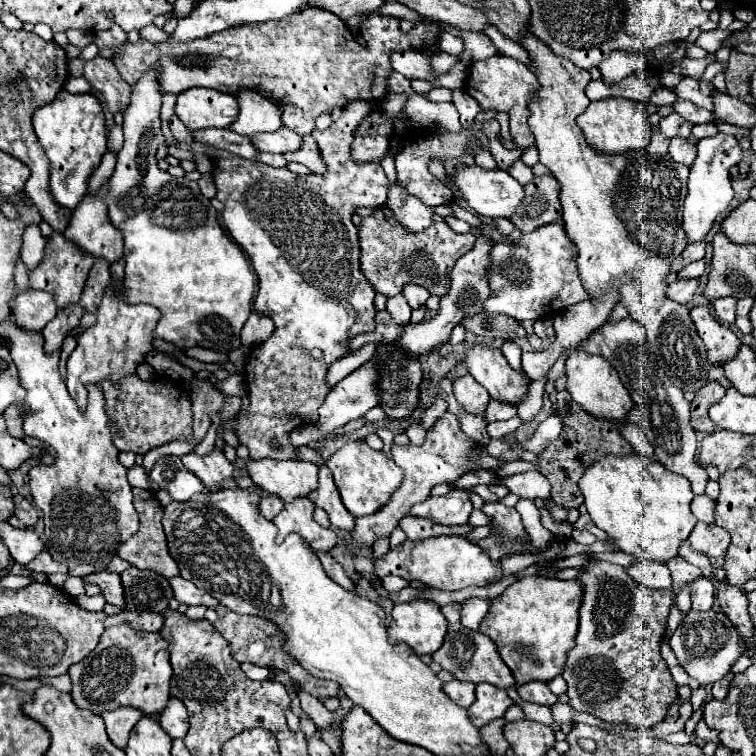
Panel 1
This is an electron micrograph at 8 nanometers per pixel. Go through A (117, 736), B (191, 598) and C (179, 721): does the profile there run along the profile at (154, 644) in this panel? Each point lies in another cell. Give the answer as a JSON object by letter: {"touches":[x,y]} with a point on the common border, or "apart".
{"A":{"touches":[125,705]},"B":"apart","C":{"touches":[163,707]}}

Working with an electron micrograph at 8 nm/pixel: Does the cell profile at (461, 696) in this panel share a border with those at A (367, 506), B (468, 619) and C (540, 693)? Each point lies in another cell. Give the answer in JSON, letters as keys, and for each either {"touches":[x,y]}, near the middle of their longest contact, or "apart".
{"A":"apart","B":"apart","C":"apart"}

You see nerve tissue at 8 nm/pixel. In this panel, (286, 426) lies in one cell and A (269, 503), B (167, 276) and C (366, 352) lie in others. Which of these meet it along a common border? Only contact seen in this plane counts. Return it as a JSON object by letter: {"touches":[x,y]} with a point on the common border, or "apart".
{"A":"apart","B":{"touches":[245,254]},"C":{"touches":[328,368]}}

